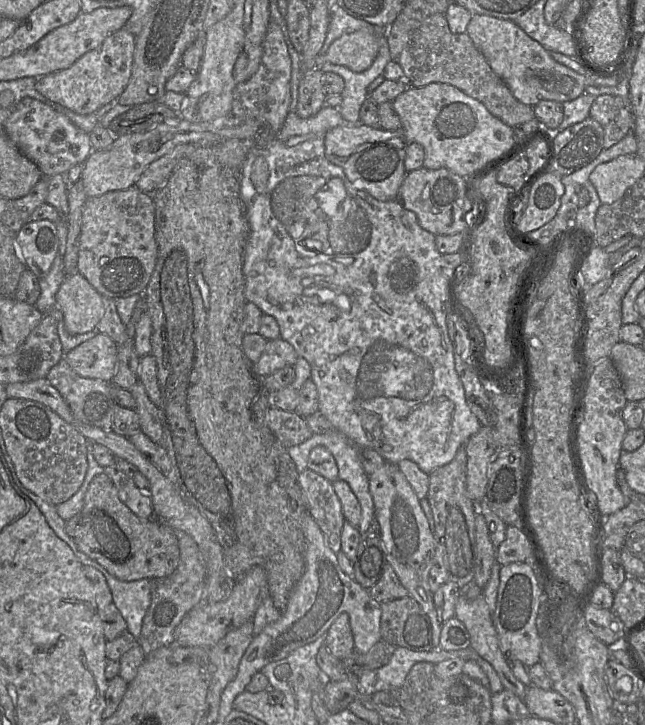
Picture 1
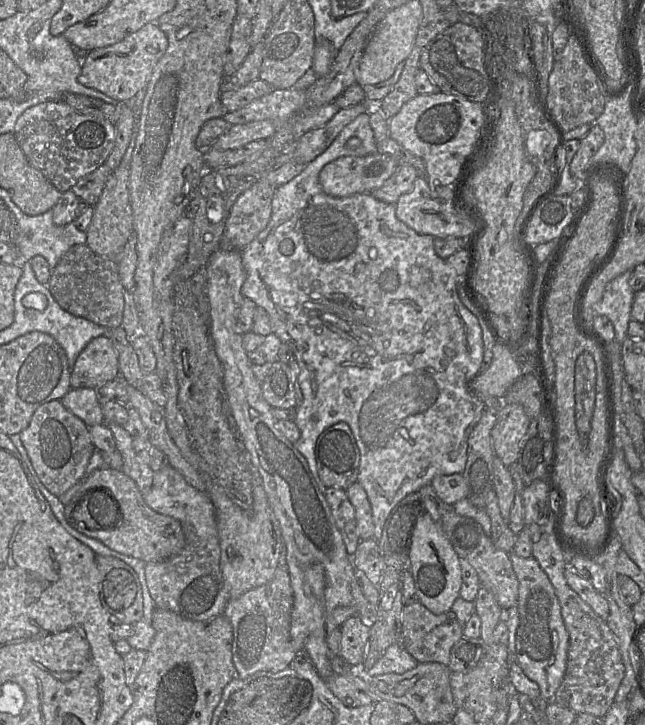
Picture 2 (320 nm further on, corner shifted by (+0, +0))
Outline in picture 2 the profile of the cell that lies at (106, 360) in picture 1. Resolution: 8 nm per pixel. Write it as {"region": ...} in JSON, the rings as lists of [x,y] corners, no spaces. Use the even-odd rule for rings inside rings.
{"region":[[[109,334],[91,340],[78,356],[71,372],[72,388],[95,388],[120,378],[117,351]]]}

